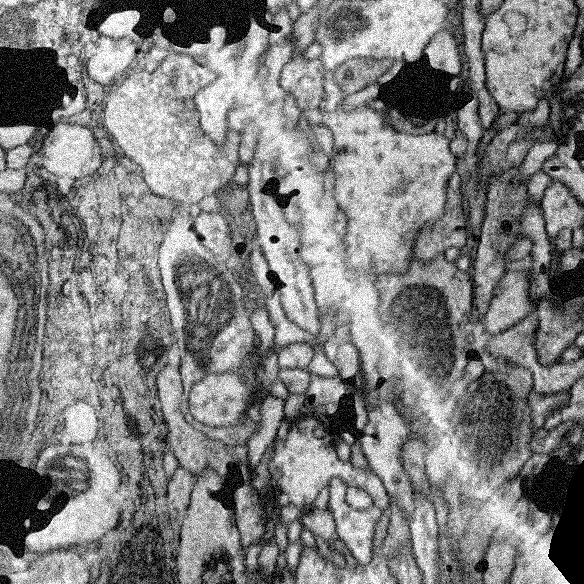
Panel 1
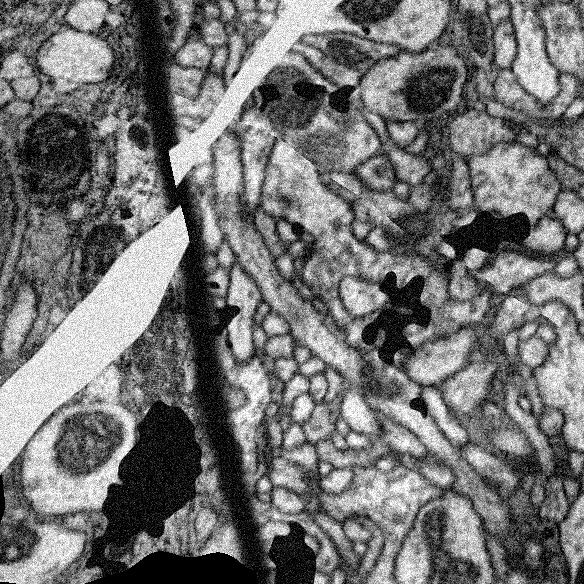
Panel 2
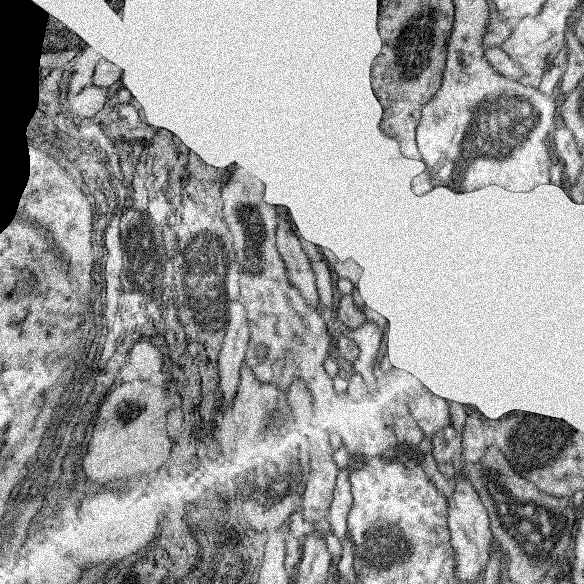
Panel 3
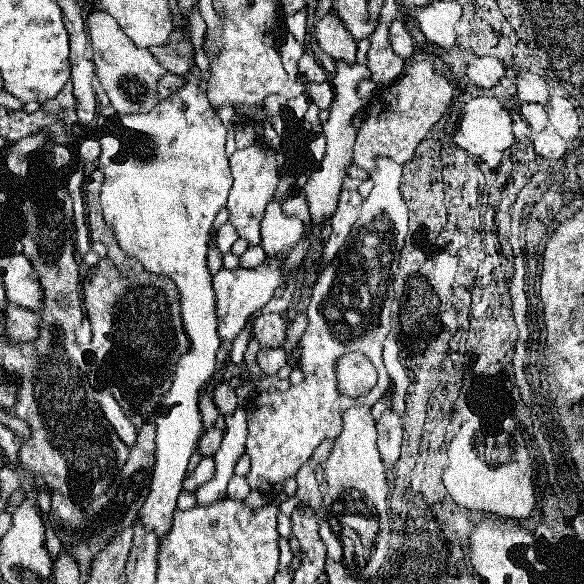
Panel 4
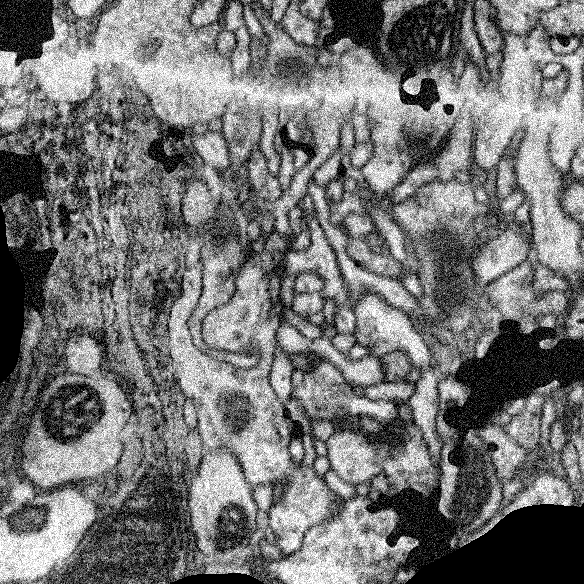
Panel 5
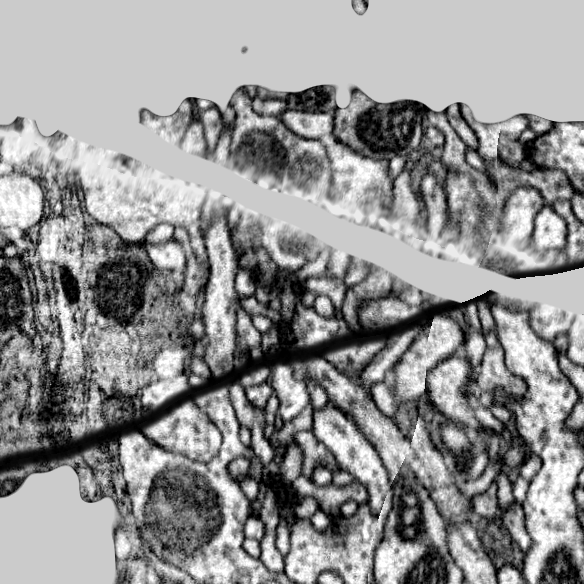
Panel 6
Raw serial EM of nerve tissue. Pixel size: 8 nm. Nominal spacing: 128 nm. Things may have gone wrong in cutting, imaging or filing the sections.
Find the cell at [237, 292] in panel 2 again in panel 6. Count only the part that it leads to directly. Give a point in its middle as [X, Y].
[221, 302]

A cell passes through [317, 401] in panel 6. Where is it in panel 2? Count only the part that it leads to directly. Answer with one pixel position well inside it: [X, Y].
[355, 412]

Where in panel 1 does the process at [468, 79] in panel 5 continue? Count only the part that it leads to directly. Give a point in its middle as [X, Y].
[468, 114]

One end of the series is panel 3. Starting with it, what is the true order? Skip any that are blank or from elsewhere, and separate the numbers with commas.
3, 4, 1, 5, 6, 2

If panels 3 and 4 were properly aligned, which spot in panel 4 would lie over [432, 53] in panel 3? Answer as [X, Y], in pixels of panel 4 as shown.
[215, 82]

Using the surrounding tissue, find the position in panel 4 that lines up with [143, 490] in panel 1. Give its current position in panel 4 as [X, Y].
[430, 466]

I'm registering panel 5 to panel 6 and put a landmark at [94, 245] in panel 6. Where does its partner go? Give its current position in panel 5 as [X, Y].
[128, 119]

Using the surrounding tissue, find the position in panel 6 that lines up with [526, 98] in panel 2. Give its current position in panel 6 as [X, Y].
[473, 134]

